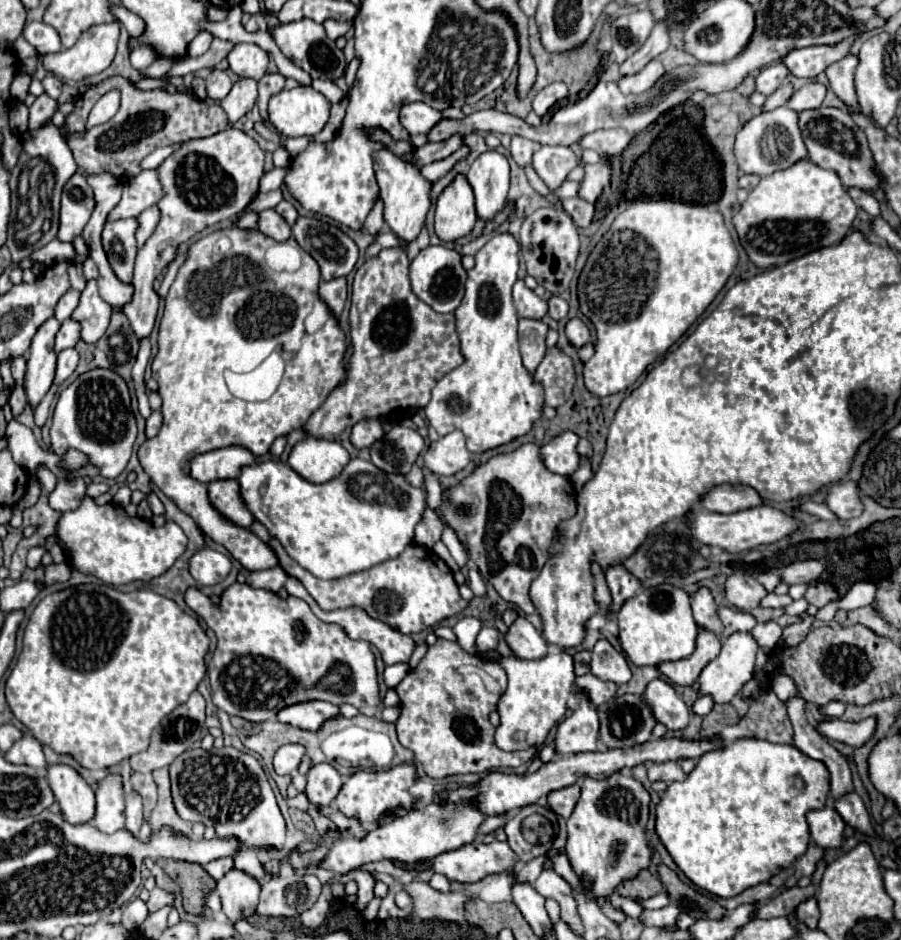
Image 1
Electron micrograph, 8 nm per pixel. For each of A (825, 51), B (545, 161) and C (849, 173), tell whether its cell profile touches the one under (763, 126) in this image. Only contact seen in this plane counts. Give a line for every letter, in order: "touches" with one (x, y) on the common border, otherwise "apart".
A: apart
B: apart
C: touches (801, 136)

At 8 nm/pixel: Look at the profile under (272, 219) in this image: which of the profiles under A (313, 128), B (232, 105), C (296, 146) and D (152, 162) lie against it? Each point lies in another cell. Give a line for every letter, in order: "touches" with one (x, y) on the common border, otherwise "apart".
A: apart
B: apart
C: apart
D: apart

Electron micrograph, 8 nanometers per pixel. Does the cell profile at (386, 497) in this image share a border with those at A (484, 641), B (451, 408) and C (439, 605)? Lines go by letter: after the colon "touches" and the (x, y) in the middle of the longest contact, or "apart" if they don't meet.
A: apart
B: apart
C: touches (340, 576)

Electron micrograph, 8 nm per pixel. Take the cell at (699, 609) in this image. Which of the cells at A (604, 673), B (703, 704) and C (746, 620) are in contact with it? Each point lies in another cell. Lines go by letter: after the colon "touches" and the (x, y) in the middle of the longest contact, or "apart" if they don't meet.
A: apart
B: apart
C: touches (720, 621)

